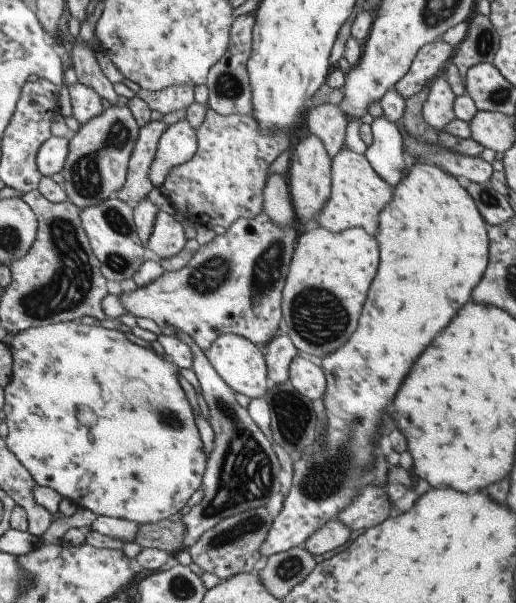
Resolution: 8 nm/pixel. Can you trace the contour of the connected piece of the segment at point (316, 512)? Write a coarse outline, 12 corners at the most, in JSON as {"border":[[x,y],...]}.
{"border":[[417,160],[357,328],[321,360],[327,450],[260,556],[357,496],[382,414],[487,268],[469,191]]}

